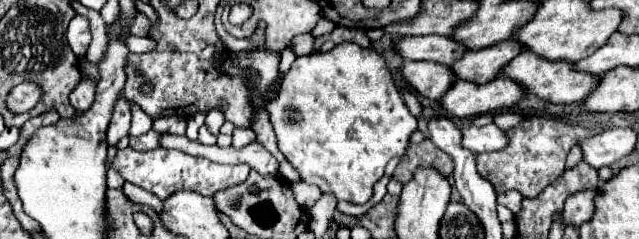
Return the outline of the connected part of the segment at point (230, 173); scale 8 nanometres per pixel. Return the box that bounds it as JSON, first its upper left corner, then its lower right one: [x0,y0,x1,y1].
[109,148,249,200]

